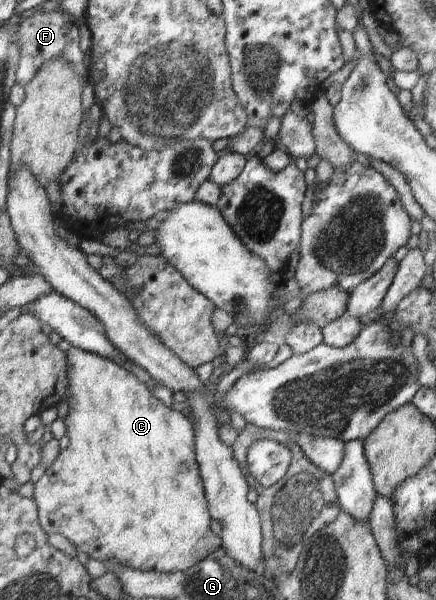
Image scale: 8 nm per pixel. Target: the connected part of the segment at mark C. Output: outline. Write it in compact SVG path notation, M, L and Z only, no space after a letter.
M77 347L66 351L68 358L67 380L70 384L69 410L63 418L66 425L66 434L70 439L70 445L66 450L60 450L52 466L46 469L44 475L34 485L34 497L38 508L38 523L44 533L59 534L67 538L79 551L87 554L95 560L115 559L125 566L136 568L136 570L157 571L164 573L184 572L200 563L206 556L212 555L218 548L223 546L220 536L212 532L210 524L212 516L208 511L208 500L204 493L202 476L196 454L194 454L194 430L190 420L180 412L180 408L171 406L167 408L164 404L149 392L148 388L140 382L129 370L122 368L113 361L100 356L85 352Z

